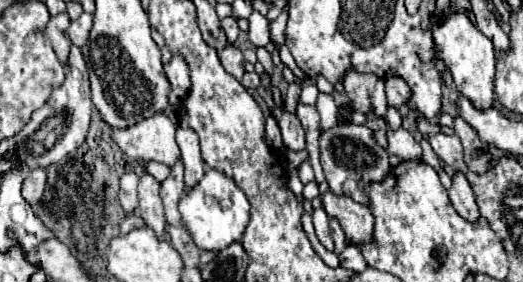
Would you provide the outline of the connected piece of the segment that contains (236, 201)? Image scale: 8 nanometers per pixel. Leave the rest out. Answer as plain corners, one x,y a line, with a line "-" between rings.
208,170
202,180
180,198
178,210
194,244
202,250
214,252
228,248
232,242
238,242
250,220
250,202
246,194
236,186
232,178
220,170

